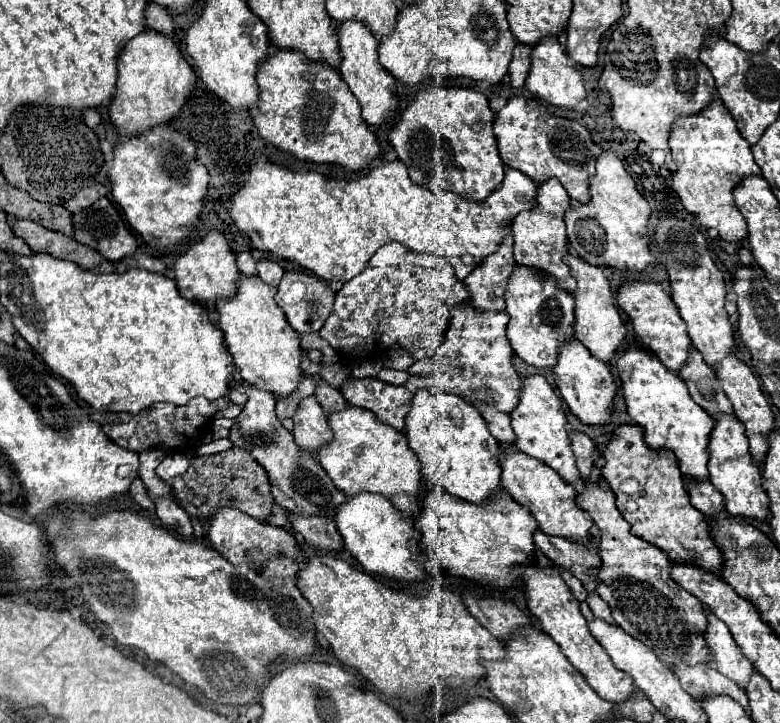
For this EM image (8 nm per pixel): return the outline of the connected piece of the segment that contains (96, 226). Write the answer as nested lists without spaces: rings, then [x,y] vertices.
[[[98,199],[94,207],[74,215],[76,241],[88,245],[108,261],[120,261],[136,253],[136,239],[126,229],[118,209],[106,199]]]

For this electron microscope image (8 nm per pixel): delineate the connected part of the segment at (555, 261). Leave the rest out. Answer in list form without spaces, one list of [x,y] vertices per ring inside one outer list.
[[[550,179],[542,185],[538,185],[536,207],[530,209],[530,211],[520,213],[514,219],[512,237],[514,237],[514,261],[518,265],[524,265],[524,267],[542,271],[546,275],[552,275],[562,291],[574,293],[576,291],[576,281],[570,277],[570,267],[564,263],[564,255],[568,253],[564,213],[568,209],[570,209],[570,197],[566,195],[566,191],[558,183],[558,179]]]

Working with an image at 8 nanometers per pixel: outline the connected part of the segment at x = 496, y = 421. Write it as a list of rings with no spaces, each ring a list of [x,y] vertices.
[[[478,403],[476,409],[478,409],[478,411],[482,413],[482,417],[486,419],[488,429],[490,429],[490,433],[496,437],[498,443],[514,443],[516,435],[514,435],[514,429],[510,427],[510,415],[500,413],[500,411],[492,409],[490,405],[484,405],[484,403]]]

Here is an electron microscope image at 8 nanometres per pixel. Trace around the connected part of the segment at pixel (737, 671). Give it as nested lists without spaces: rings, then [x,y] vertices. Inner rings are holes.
[[[708,613],[708,631],[704,637],[710,647],[710,653],[716,657],[714,667],[722,671],[722,675],[726,675],[728,679],[734,679],[734,683],[738,683],[738,687],[746,691],[750,677],[754,675],[754,667],[734,643],[728,627],[722,621],[718,621],[712,613]]]

